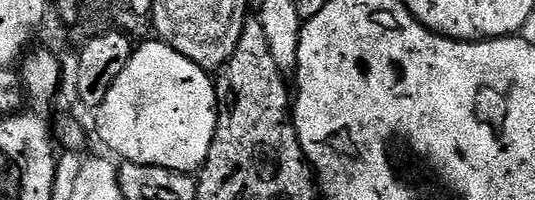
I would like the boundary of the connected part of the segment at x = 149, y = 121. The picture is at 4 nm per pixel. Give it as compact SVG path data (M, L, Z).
M161 40L146 42L135 49L130 63L116 76L116 84L104 96L104 104L96 108L98 138L106 146L118 146L127 162L153 163L160 168L184 174L201 171L208 148L214 139L214 119L218 105L216 82L201 66L193 65L180 52L171 50Z

